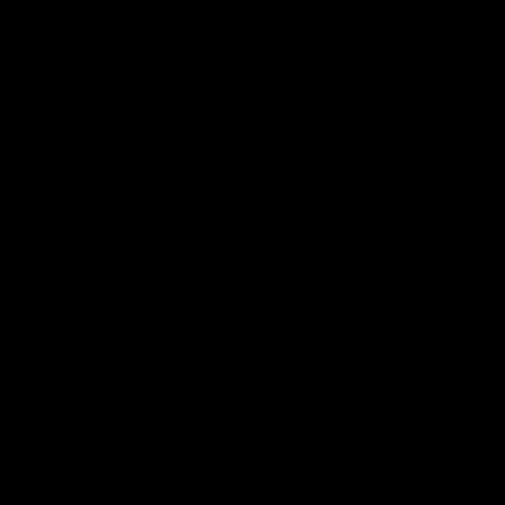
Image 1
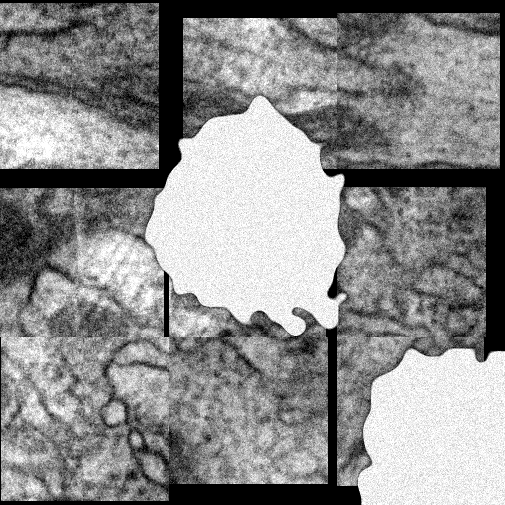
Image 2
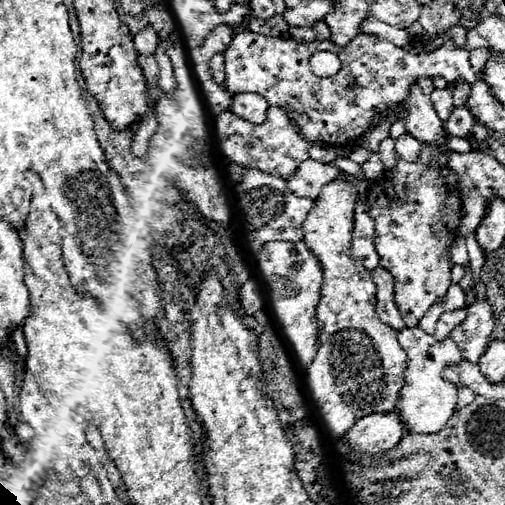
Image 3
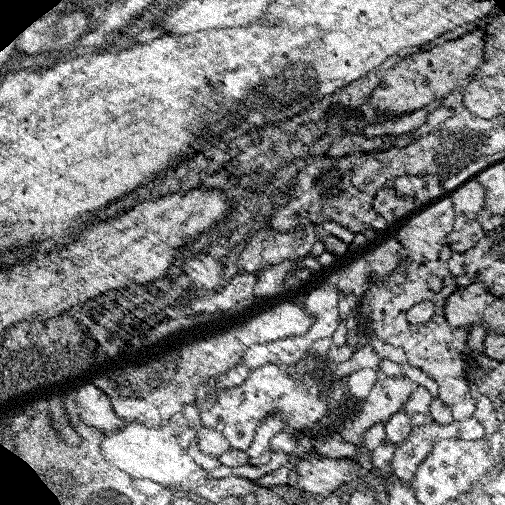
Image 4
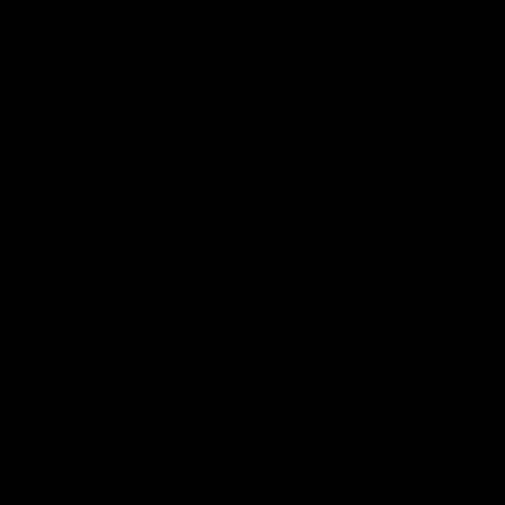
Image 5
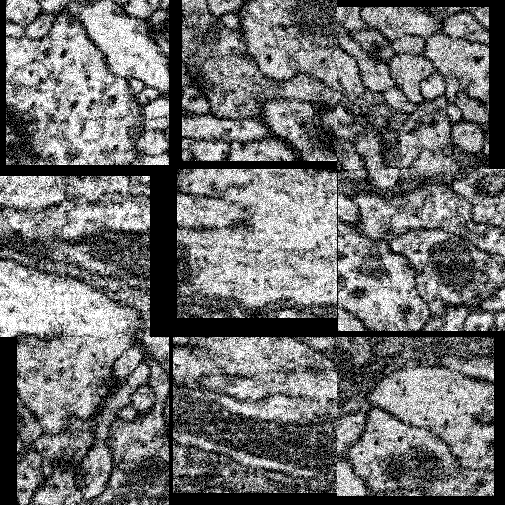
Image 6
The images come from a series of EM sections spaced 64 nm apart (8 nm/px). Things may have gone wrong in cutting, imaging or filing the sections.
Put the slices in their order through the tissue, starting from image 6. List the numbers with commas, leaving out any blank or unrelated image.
6, 2, 3, 4

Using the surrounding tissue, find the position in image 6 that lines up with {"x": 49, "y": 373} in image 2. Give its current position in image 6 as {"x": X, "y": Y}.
{"x": 368, "y": 48}

